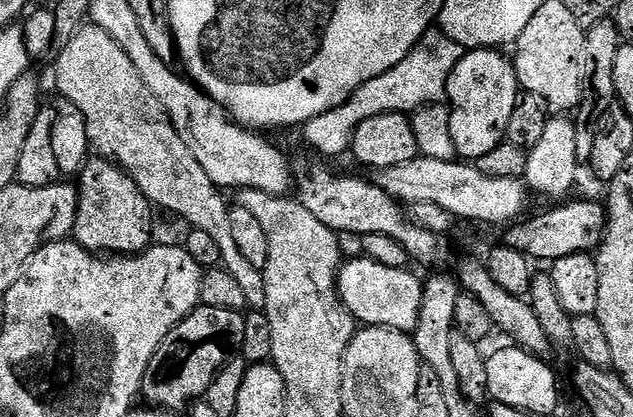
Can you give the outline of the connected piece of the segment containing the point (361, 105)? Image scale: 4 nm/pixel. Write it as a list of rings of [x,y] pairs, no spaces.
[[[432,29],[423,35],[422,41],[412,49],[405,61],[393,65],[389,73],[381,73],[381,77],[373,77],[373,81],[365,81],[357,93],[349,97],[337,109],[329,109],[329,113],[321,113],[304,123],[301,134],[315,151],[323,155],[347,155],[357,129],[369,117],[381,117],[385,113],[414,113],[434,103],[443,103],[447,98],[447,82],[457,69],[457,61],[465,54],[465,49],[457,45],[445,32]]]

